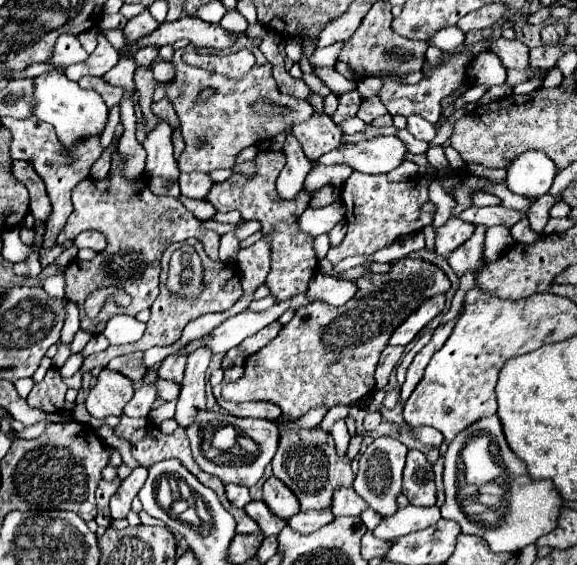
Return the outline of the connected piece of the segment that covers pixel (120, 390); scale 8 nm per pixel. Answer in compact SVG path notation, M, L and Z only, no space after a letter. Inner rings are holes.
M103 369L97 377L97 385L89 391L85 407L91 417L105 419L109 415L121 417L125 401L133 397L133 381L121 373Z

